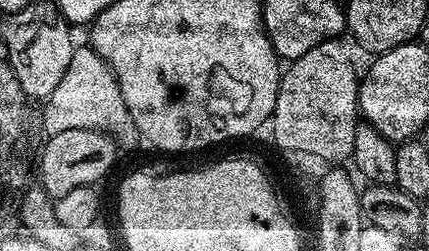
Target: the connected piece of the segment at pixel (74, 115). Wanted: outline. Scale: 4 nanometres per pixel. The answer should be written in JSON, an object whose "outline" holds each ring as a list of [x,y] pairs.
{"outline":[[[73,46],[70,65],[47,99],[43,100],[44,127],[48,135],[66,133],[66,129],[90,129],[99,131],[121,144],[137,142],[138,132],[130,113],[126,109],[126,101],[120,92],[114,73],[102,61],[102,57],[91,46]]]}

